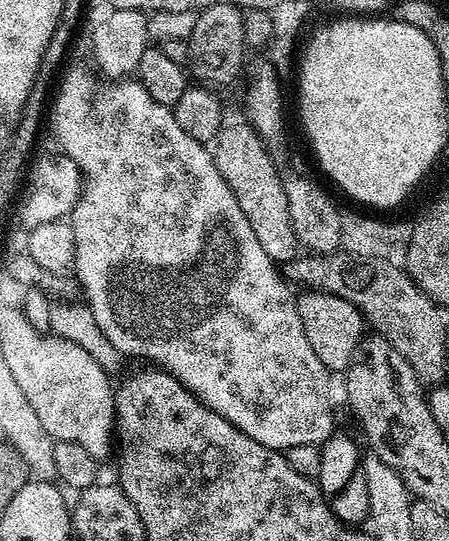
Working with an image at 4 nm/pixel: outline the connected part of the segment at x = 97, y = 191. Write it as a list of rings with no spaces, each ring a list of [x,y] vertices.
[[[70,68],[63,74],[62,81],[58,84],[58,93],[54,96],[50,120],[54,123],[54,136],[58,139],[59,146],[66,151],[65,159],[71,160],[78,167],[84,181],[78,201],[68,213],[68,223],[74,235],[72,272],[78,275],[78,284],[86,295],[85,307],[96,326],[100,326],[104,338],[112,342],[119,357],[131,356],[134,360],[146,360],[142,362],[149,362],[161,371],[170,373],[191,396],[232,422],[232,426],[248,434],[248,438],[260,442],[260,446],[275,450],[309,444],[320,446],[336,432],[334,416],[326,401],[327,370],[320,358],[316,358],[316,350],[312,350],[312,345],[308,343],[308,334],[304,334],[304,326],[300,322],[298,305],[295,297],[290,297],[290,292],[286,289],[288,284],[279,265],[271,256],[264,254],[264,246],[256,242],[256,233],[252,231],[248,218],[244,218],[244,210],[240,210],[240,202],[236,202],[232,186],[224,182],[211,149],[192,138],[192,134],[187,134],[180,127],[180,122],[176,122],[173,107],[156,102],[137,78],[118,78],[113,82],[106,82],[98,92],[99,77],[91,72],[86,68]]]

